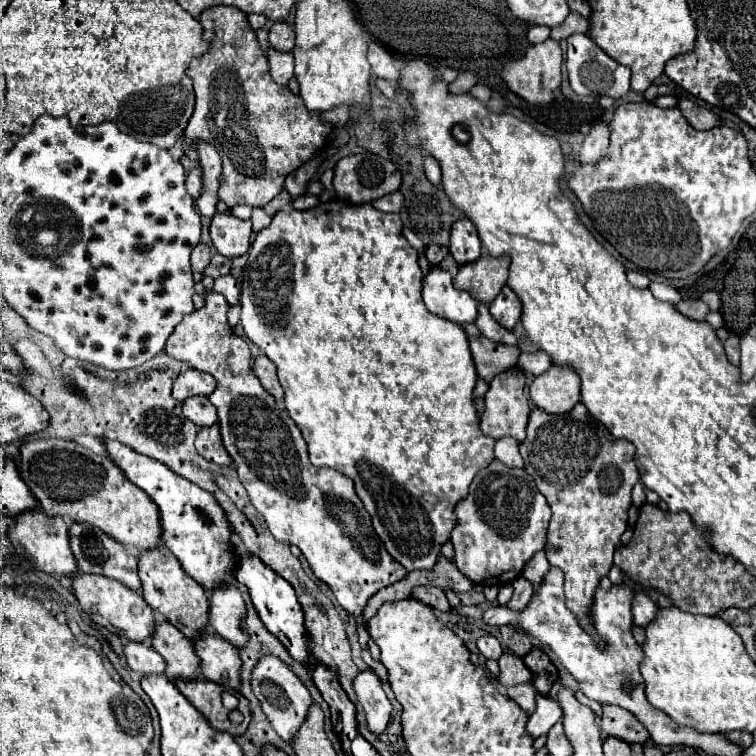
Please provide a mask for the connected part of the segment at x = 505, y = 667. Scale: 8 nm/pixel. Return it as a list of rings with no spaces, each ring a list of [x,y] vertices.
[[[503,653],[499,663],[499,683],[503,687],[515,687],[515,685],[523,685],[531,681],[531,671],[525,667],[521,657],[515,657],[511,653]]]

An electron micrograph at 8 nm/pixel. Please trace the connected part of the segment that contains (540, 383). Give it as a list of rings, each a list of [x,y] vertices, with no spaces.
[[[551,365],[547,373],[535,377],[529,395],[539,409],[551,415],[559,415],[569,413],[569,409],[581,401],[579,385],[579,377],[573,369]]]

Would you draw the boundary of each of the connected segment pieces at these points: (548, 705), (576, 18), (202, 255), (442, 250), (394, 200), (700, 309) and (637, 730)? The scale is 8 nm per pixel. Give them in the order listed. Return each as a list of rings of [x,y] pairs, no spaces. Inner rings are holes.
[[[537,695],[537,709],[527,721],[527,733],[537,739],[547,733],[547,729],[553,727],[561,719],[561,707],[557,705],[555,699],[551,697],[541,697]]]
[[[569,13],[567,19],[563,21],[563,29],[565,29],[565,35],[571,35],[571,33],[587,33],[589,21],[585,17],[581,17],[579,13]]]
[[[199,243],[193,253],[191,253],[191,265],[193,265],[193,271],[199,271],[203,273],[203,269],[207,267],[207,263],[211,261],[211,253],[209,253],[209,247]]]
[[[431,245],[431,247],[427,247],[427,259],[429,259],[429,263],[433,265],[433,267],[437,267],[447,255],[449,255],[449,249],[447,247],[439,247],[439,245]]]
[[[395,191],[391,195],[385,195],[377,201],[373,201],[373,205],[385,213],[399,213],[399,209],[403,207],[403,195],[399,191]]]
[[[689,299],[689,301],[679,301],[677,311],[683,313],[685,317],[693,319],[693,321],[705,321],[707,313],[709,313],[709,305],[703,303],[701,299]]]
[[[617,705],[603,707],[601,729],[605,735],[621,737],[629,743],[645,743],[649,739],[647,729],[637,721],[637,717],[631,715],[631,711],[617,707]]]

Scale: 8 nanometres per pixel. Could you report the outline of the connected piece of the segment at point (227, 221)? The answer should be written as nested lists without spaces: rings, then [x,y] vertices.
[[[217,213],[211,223],[211,241],[227,259],[245,255],[251,247],[251,221],[237,219],[231,213]]]

